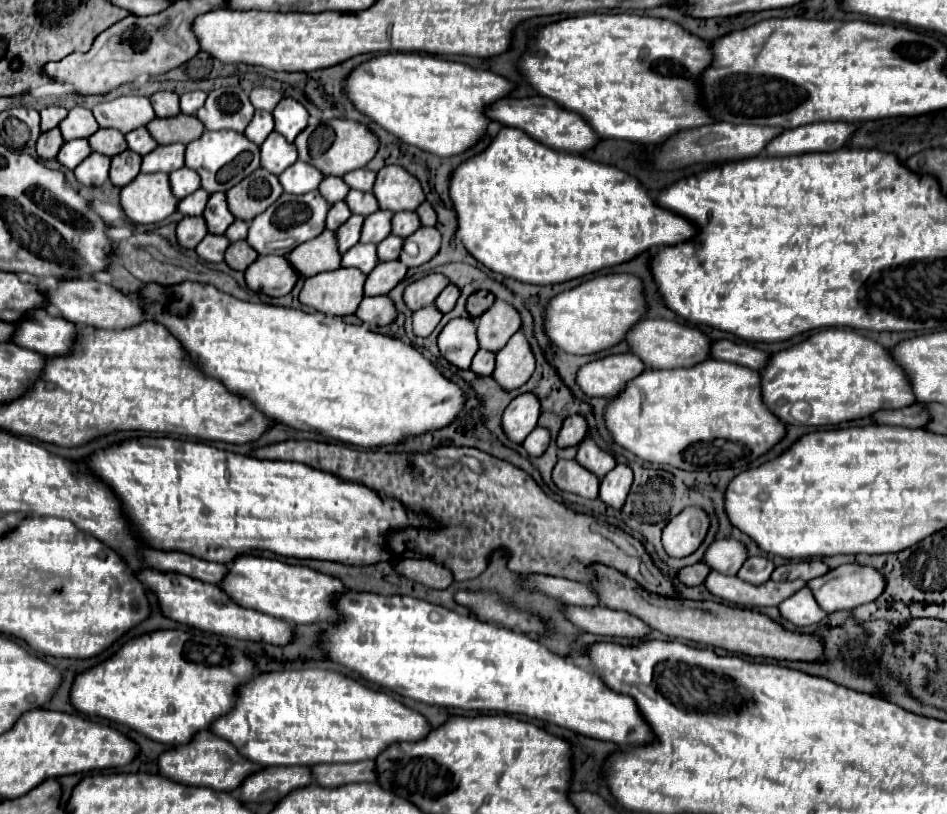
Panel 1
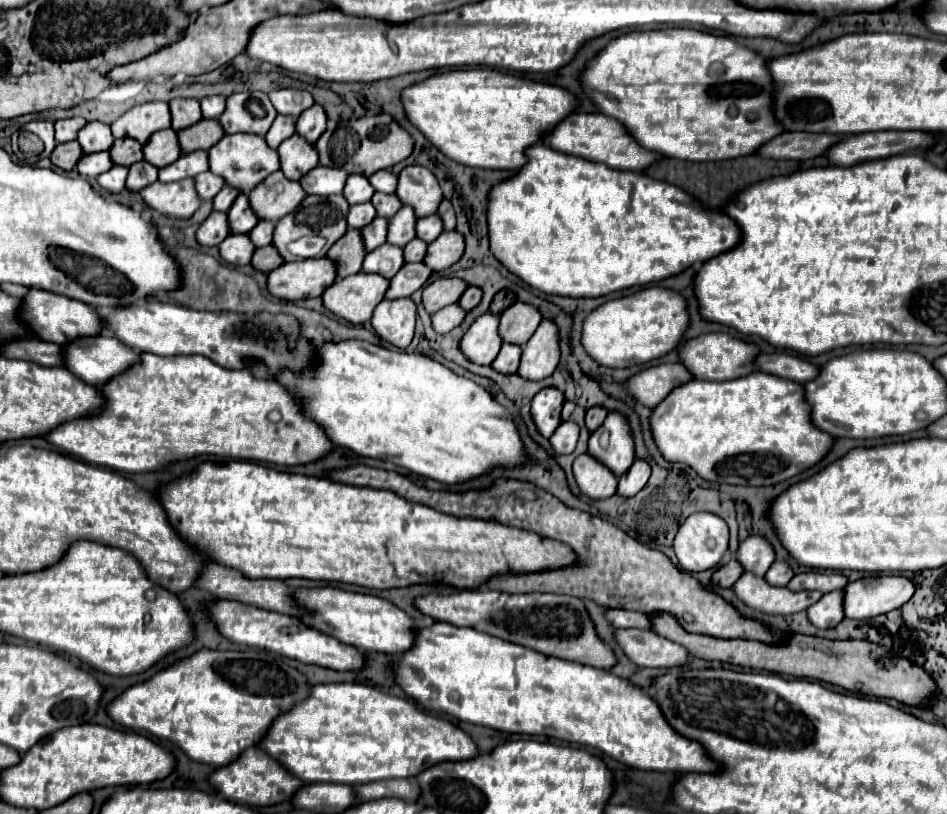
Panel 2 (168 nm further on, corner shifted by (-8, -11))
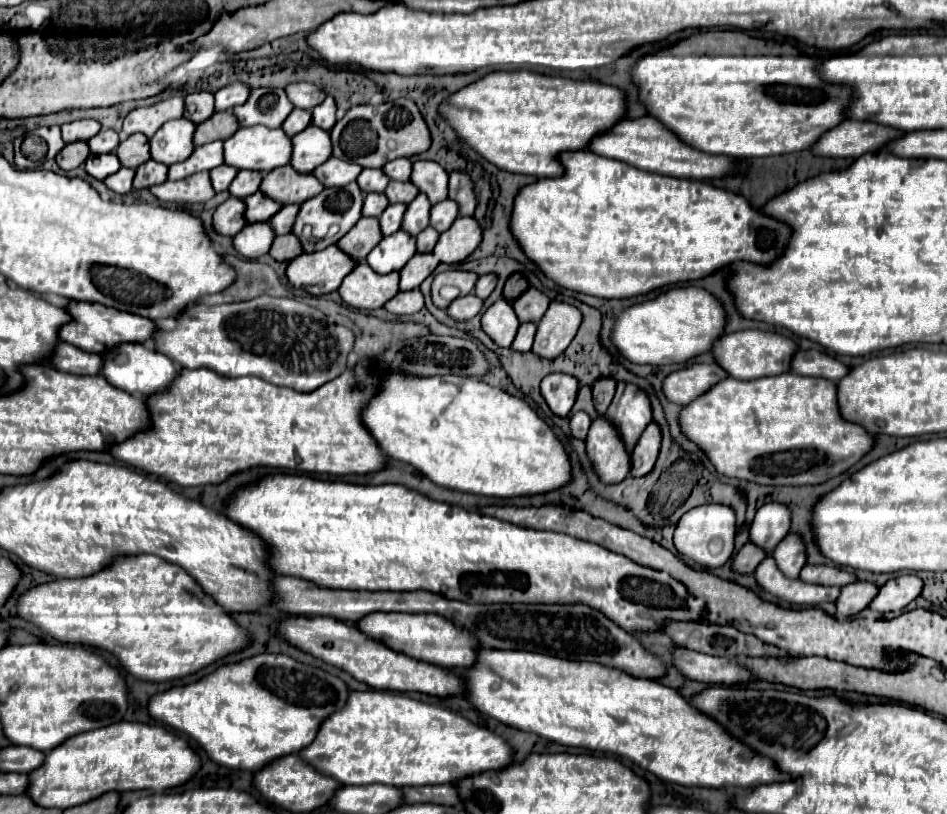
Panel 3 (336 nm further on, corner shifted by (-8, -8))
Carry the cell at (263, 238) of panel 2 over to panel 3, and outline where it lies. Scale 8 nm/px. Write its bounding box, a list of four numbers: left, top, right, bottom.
[269,204,299,234]

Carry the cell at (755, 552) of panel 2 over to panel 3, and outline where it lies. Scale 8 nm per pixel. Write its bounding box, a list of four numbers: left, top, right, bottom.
[751,502,791,552]

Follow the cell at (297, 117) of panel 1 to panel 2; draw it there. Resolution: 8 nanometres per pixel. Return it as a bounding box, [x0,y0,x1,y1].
[297,105,325,143]

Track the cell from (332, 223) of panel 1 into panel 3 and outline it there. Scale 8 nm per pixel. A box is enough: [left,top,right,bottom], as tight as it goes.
[363,194,389,216]

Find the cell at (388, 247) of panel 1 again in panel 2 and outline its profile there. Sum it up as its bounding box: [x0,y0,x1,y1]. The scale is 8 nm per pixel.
[403,239,427,263]

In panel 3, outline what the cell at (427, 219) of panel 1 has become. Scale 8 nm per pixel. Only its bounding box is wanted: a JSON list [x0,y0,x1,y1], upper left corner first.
[449,172,475,216]

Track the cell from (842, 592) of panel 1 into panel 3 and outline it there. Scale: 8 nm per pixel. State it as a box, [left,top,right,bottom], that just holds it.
[871,574,923,612]

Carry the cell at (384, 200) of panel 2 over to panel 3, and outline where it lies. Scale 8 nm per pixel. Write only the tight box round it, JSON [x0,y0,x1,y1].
[385,180,419,204]

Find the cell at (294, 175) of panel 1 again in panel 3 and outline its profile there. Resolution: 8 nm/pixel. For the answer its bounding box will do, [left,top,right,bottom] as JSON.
[313,158,363,188]

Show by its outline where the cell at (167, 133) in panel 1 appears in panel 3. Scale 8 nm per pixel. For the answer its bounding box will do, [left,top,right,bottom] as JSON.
[195,110,239,146]

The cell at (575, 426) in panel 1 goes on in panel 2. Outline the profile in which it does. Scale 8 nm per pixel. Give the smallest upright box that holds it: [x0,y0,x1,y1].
[585,407,607,433]

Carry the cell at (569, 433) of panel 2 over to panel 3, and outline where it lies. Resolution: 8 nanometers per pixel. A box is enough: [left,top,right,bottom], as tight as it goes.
[571,412,591,440]

